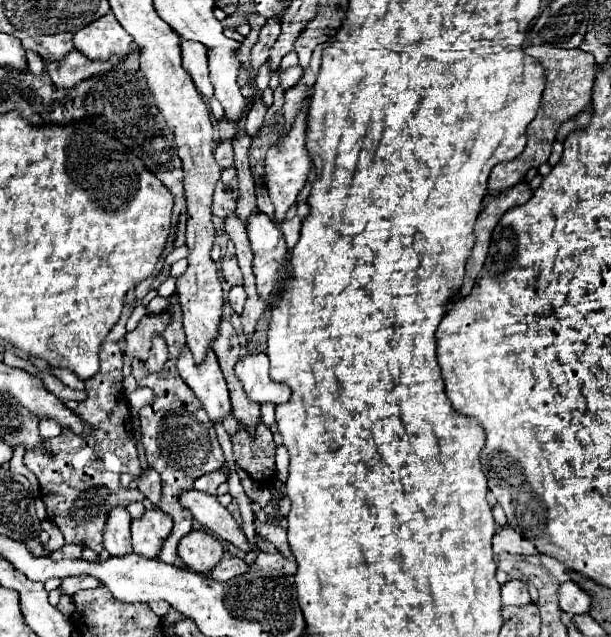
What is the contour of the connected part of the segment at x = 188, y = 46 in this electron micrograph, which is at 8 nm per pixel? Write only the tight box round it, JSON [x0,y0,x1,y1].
[181,39,213,99]

